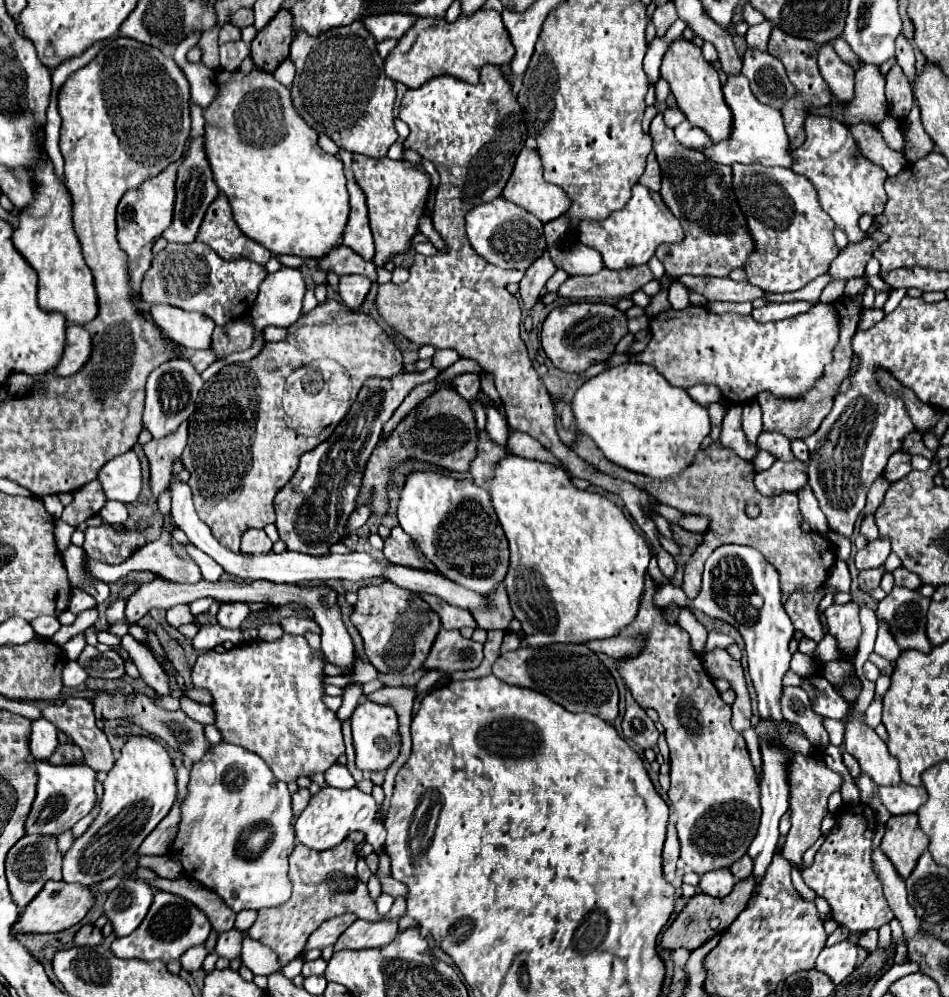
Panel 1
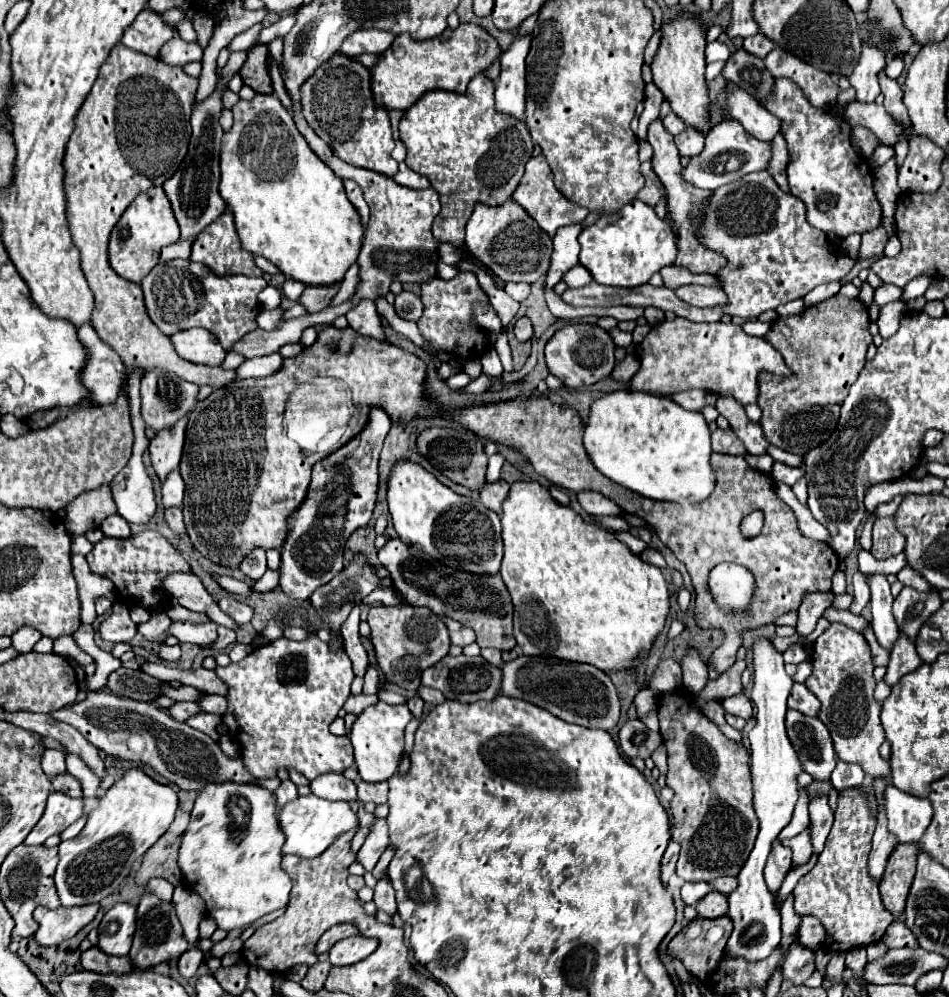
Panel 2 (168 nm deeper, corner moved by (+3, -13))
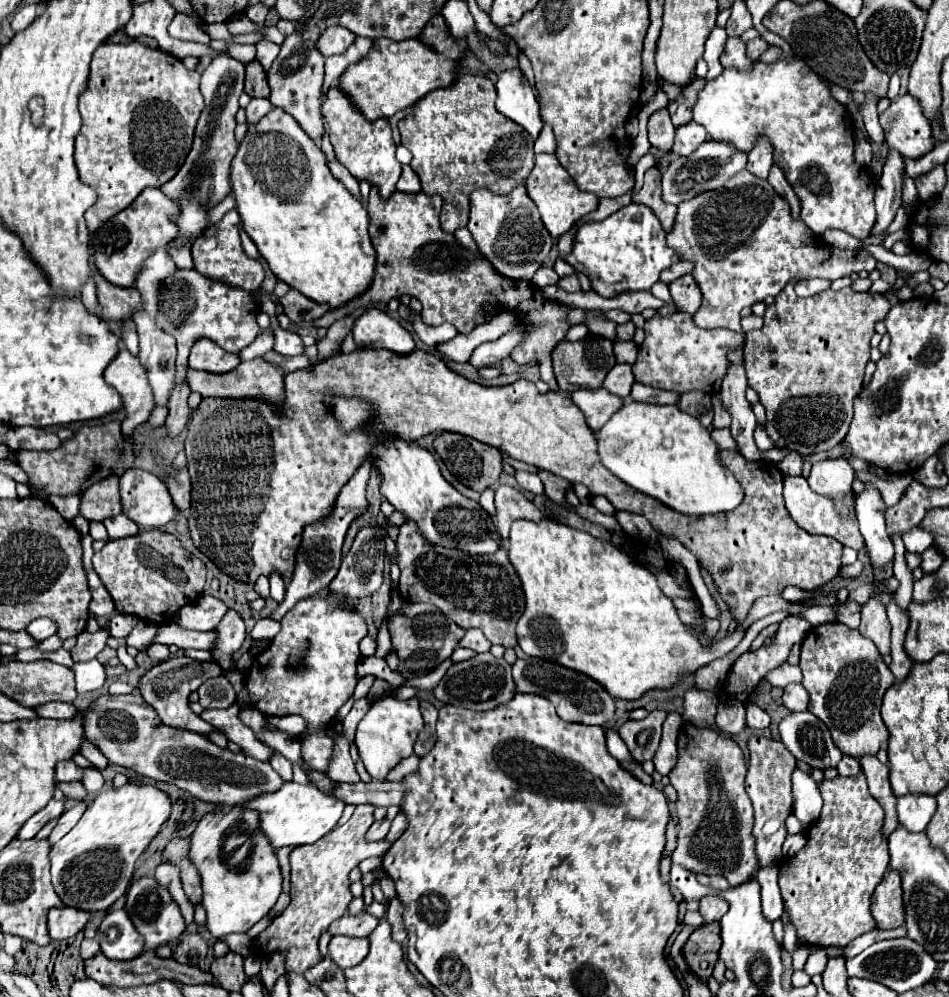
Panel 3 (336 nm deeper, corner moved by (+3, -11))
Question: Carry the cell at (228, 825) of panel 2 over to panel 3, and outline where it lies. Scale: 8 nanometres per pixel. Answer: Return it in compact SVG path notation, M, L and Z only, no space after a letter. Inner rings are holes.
M235 806L229 814L223 814L223 812L207 814L191 836L189 858L203 878L203 902L201 904L207 910L207 928L213 938L223 938L233 932L241 932L241 934L247 932L263 916L267 916L267 912L273 908L273 904L277 902L281 894L281 868L277 864L277 856L269 840L261 832L259 822L257 822L257 812L253 810ZM235 860L245 860L245 866L235 868Z

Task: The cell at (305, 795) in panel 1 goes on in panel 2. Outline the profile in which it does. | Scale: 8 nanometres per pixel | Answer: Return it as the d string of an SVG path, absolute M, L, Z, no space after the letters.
M281 782L281 786L275 790L275 794L277 794L277 804L279 806L285 806L285 802L291 802L293 798L297 798L299 794L297 794L297 786L293 784L293 782Z

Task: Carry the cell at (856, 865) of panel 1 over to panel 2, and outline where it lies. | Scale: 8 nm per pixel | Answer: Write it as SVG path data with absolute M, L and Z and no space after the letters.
M843 790L835 810L835 822L827 836L825 848L819 854L813 870L803 876L795 894L795 912L799 916L811 914L821 920L827 930L825 946L831 952L847 952L857 946L879 942L893 922L893 914L885 910L877 884L867 876L867 856L871 852L871 838L875 818L869 814L867 802L859 790Z

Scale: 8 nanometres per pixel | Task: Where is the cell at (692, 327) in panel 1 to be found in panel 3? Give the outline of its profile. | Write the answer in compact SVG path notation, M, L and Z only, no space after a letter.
M675 312L669 316L653 316L645 322L645 340L639 348L637 362L633 364L635 382L651 388L691 392L699 390L705 394L717 394L721 390L721 380L727 374L727 352L741 346L743 336L725 328L703 330L693 324L693 316L685 312Z

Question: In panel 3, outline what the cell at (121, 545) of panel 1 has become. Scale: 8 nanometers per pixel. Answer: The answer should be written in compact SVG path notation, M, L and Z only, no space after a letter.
M161 530L109 540L103 550L95 552L93 570L109 590L117 612L133 614L153 624L171 622L177 612L197 600L205 588L205 564L187 552L175 536Z

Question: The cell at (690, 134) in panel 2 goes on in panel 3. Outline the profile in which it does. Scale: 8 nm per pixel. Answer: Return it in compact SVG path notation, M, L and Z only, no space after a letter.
M689 122L685 126L679 126L671 152L677 156L687 156L693 150L697 150L705 142L705 138L707 138L707 132L697 122Z

